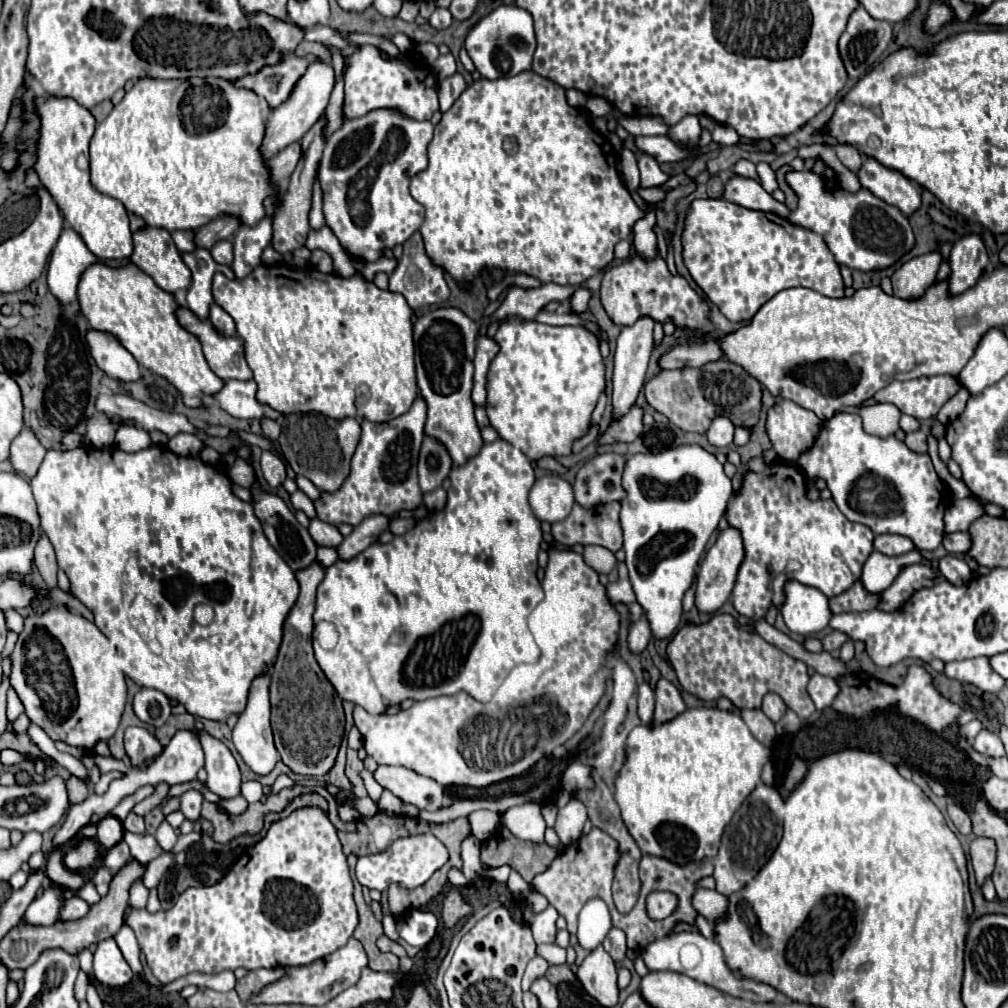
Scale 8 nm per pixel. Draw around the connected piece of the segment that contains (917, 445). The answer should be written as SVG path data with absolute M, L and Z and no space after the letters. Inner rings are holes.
M911 431L905 437L905 445L915 453L927 453L927 433L925 431Z

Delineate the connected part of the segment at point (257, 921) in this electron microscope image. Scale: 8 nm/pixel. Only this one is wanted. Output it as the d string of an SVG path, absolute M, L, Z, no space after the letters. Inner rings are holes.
M307 807L271 823L267 835L253 847L245 849L219 883L185 889L177 903L167 911L131 911L127 925L135 931L151 973L161 983L171 983L189 973L217 975L237 967L259 969L307 965L343 947L353 935L357 921L353 881L347 859L341 851L337 829L331 825L323 809ZM173 935L179 937L177 947L169 947Z

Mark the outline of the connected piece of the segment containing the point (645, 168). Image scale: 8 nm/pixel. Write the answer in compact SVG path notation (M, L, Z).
M639 153L639 171L641 171L641 187L657 187L669 179L661 171L659 163L653 157L647 157L647 153Z

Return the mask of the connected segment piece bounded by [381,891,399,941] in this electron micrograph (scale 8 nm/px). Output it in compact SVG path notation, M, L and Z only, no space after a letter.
M387 891L381 893L381 909L383 909L383 927L385 927L385 935L387 935L389 939L397 941L399 935L397 935L397 925L395 925L393 913L391 913L389 905L387 905Z

